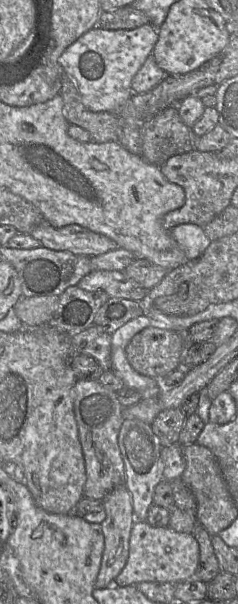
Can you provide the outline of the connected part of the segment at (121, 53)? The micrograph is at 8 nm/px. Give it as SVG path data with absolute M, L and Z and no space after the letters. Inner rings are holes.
M148 23L135 29L108 30L95 26L59 57L63 72L72 77L83 105L92 112L115 112L132 96L132 81L158 40L157 28Z

